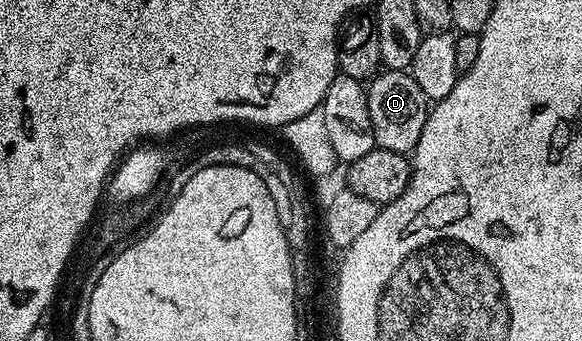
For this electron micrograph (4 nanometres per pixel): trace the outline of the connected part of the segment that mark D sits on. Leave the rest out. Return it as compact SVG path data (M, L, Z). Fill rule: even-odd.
M385 69L378 72L367 85L367 107L371 115L374 146L378 149L386 149L396 153L412 154L413 148L419 143L419 135L423 135L423 127L427 123L431 108L429 98L423 95L419 83L415 83L412 72L399 69Z

